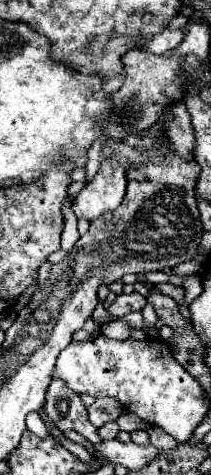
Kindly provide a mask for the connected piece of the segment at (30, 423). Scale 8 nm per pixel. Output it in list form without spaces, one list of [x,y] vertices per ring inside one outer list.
[[[31,412],[27,415],[26,426],[30,432],[32,432],[33,434],[41,438],[50,436],[49,431],[47,430],[45,424],[40,419],[40,416],[38,413]]]

